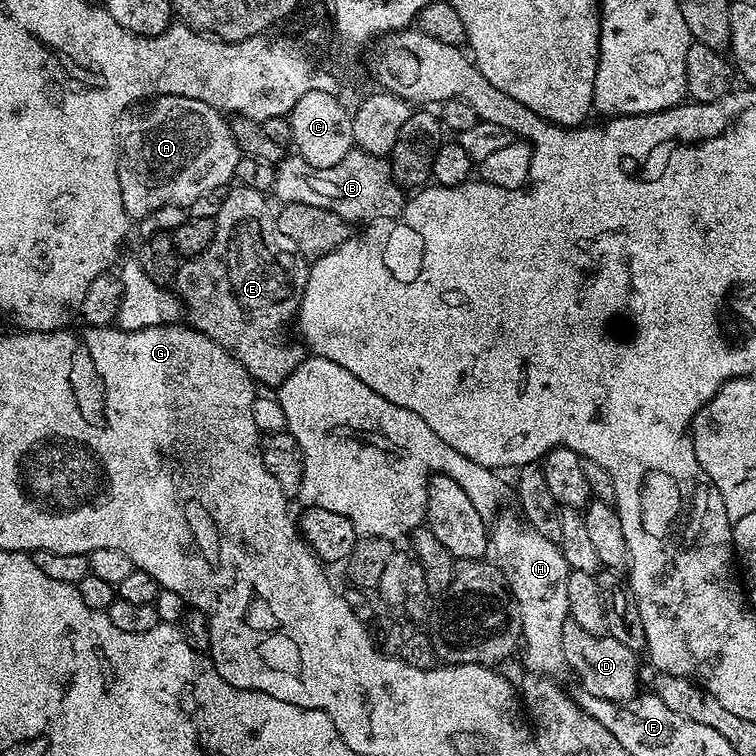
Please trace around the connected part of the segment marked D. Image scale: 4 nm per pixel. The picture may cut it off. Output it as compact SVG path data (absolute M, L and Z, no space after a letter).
M569 618L562 627L562 650L564 663L580 675L583 691L598 698L613 700L618 705L635 701L638 695L636 687L640 684L640 668L636 665L637 653L631 652L622 642L613 636L595 636L582 630L578 622Z

